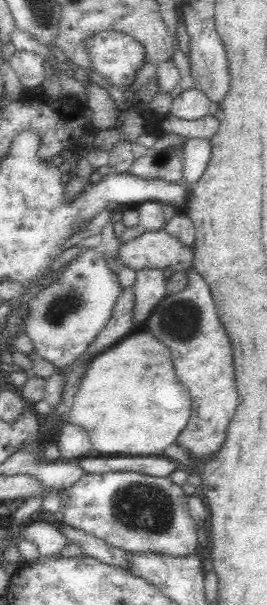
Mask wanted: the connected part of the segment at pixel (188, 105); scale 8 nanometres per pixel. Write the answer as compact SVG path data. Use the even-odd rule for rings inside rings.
M191 88L180 93L172 102L169 113L182 121L196 121L209 115L211 101L203 91Z

